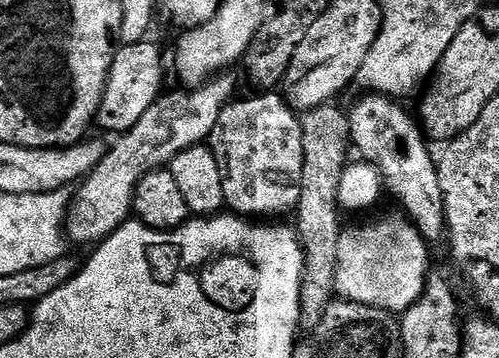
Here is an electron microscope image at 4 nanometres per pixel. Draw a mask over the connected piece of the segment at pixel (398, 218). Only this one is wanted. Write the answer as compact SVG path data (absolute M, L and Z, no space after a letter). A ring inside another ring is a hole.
M396 212L381 213L378 217L363 222L362 225L353 225L350 229L348 226L342 232L339 239L336 292L344 300L387 309L394 315L400 315L424 295L431 270L429 270L430 246L408 216L404 212Z

